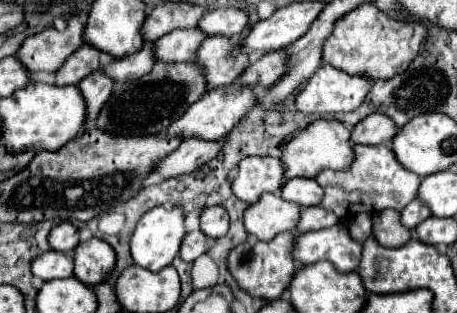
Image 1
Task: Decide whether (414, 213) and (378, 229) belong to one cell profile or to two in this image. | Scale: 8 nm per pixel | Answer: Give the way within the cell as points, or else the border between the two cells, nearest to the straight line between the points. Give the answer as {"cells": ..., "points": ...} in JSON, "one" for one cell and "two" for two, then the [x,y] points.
{"cells":"two","points":[[401,213],[401,222],[407,228],[411,229]]}

